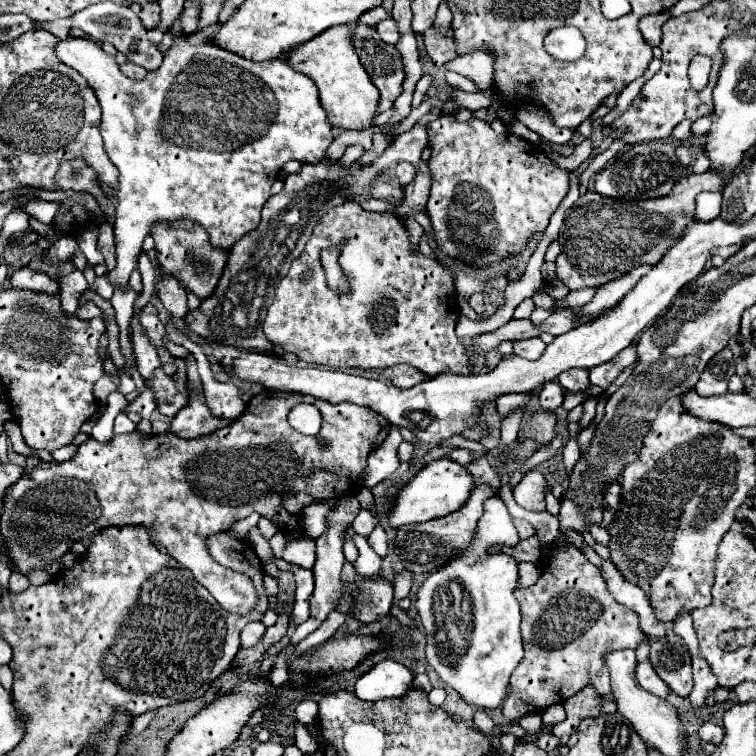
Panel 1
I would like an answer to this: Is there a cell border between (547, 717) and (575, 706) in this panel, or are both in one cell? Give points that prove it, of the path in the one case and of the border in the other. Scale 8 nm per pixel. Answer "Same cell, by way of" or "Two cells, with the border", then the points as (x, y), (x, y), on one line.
Two cells, with the border (552, 727), (556, 726), (556, 724), (560, 724), (560, 722), (563, 722), (567, 718), (566, 710), (564, 708), (563, 703)

